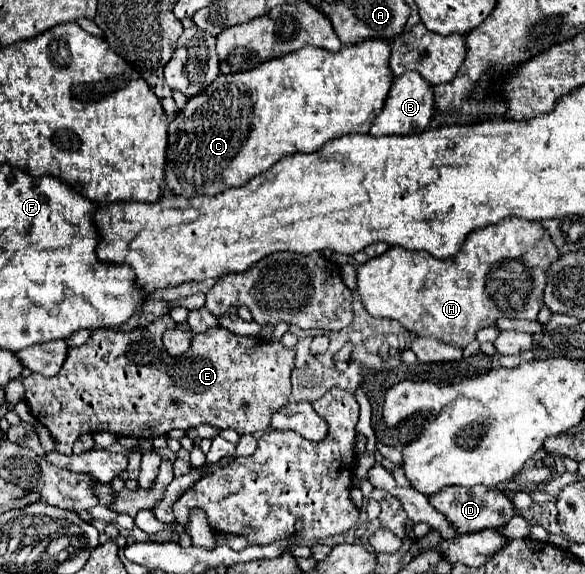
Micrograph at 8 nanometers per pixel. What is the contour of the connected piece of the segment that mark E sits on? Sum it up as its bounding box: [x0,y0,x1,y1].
[21,315,295,455]

